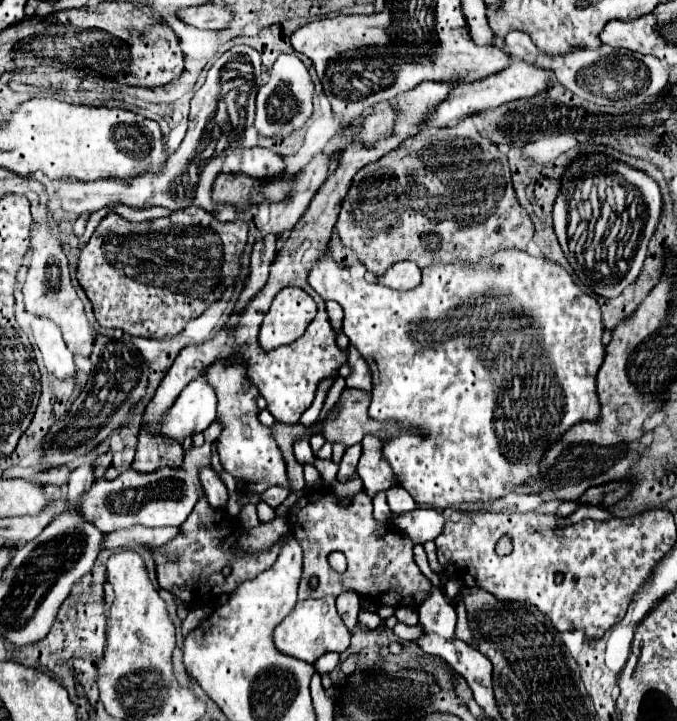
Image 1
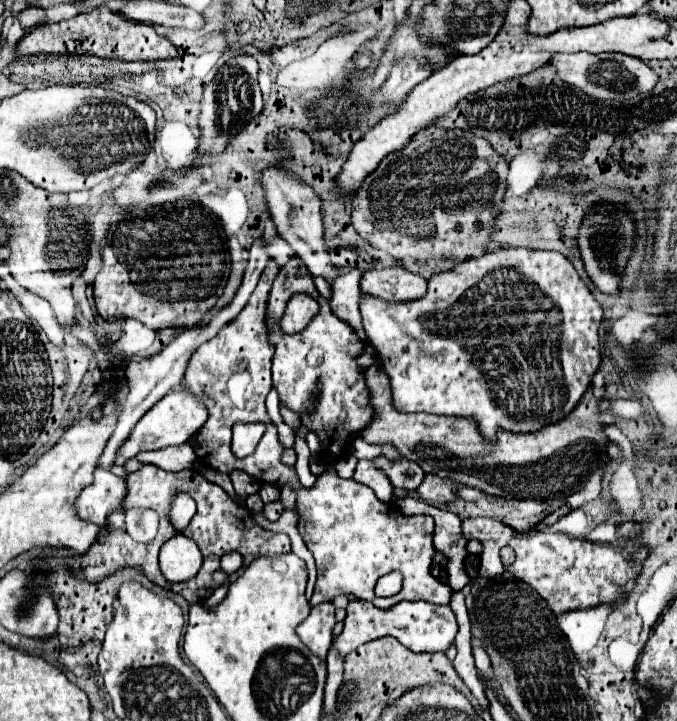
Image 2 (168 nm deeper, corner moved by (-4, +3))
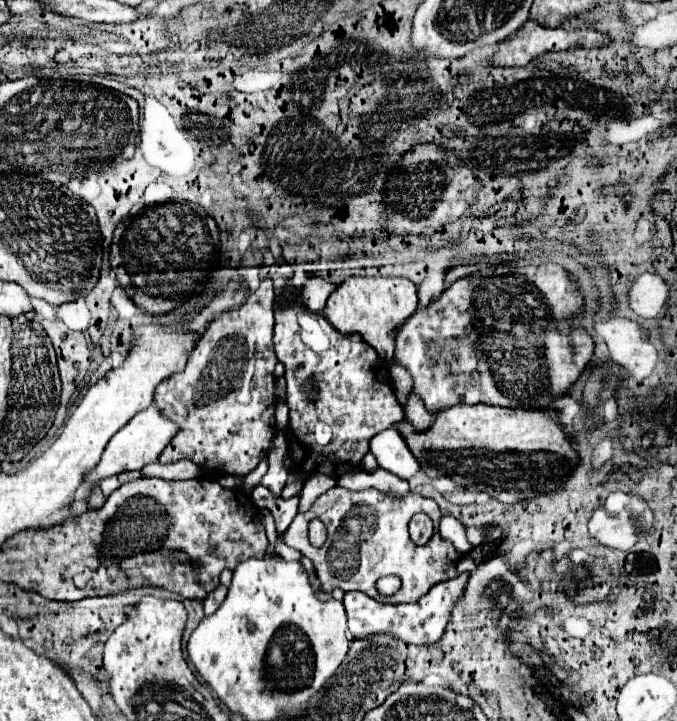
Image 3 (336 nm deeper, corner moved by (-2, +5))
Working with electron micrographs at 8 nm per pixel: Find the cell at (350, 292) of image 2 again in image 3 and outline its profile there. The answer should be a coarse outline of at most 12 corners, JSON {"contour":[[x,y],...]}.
{"contour":[[311,276],[299,298],[311,312],[325,306],[337,284]]}

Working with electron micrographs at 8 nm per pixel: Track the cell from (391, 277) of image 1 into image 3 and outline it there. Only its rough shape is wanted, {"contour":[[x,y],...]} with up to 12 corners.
{"contour":[[351,276],[323,314],[391,362],[417,310],[403,276]]}

